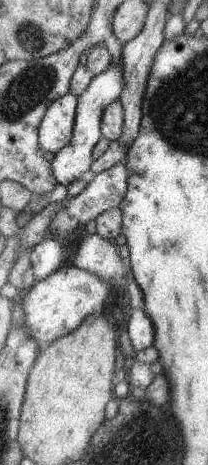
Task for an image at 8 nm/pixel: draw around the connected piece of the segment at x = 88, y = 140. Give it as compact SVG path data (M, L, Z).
M112 62L103 72L93 75L87 88L77 97L75 120L73 121L73 130L71 131L71 140L67 146L63 146L59 152L53 155L50 162L51 172L55 177L57 184L66 187L73 180L89 176L89 170L93 158L91 156L92 148L101 138L100 124L101 114L107 104L111 104L115 98L119 98L123 90L123 76L121 76L121 62L113 64Z

